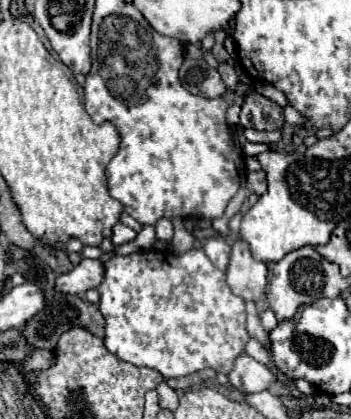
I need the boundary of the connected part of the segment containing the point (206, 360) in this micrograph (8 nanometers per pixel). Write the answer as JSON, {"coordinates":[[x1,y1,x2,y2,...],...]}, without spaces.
{"coordinates":[[192,248,190,252,186,254,174,254,170,250,138,250,138,252,132,252,130,256,118,256,114,254,110,260,104,262,104,280,102,284,98,286,98,292,100,292,100,312,104,314,104,320,106,320,106,336,104,336,104,342,106,342,106,348,116,354,120,360,126,360,126,362,132,362,136,366,148,366,148,368,154,368,158,370,164,378,180,378,180,376,188,376,192,372,198,372,202,368,214,368,216,372,224,372,228,374,234,366,234,360,244,352,244,346,246,342,250,340,248,332,246,332,246,312,244,312,244,300,242,298,236,298,236,294,232,294,232,290,228,290,228,284,226,284,226,274,222,270,218,270,210,260,208,256,204,254,202,248]]}

